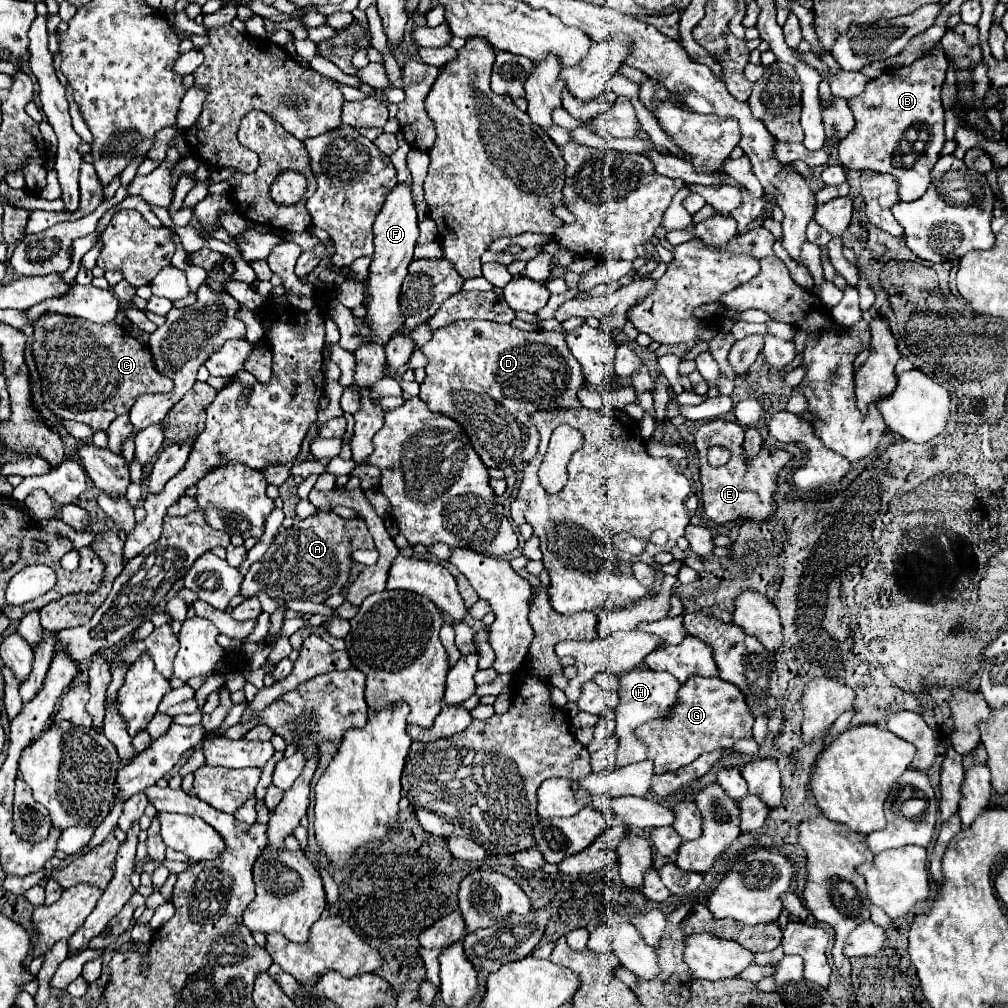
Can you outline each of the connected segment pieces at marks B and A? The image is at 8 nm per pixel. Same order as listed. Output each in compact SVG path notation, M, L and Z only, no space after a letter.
M940 45L908 67L882 73L868 83L864 95L850 99L848 105L856 119L856 129L838 143L838 161L846 169L890 173L900 179L900 195L914 201L924 195L930 171L944 147L944 107L940 87L948 71L946 53Z
M320 511L308 519L298 521L290 529L282 529L280 535L274 539L274 543L268 547L264 557L256 561L248 575L242 581L242 595L252 597L258 591L266 591L270 597L282 597L284 601L312 601L322 603L326 597L340 593L348 579L350 571L350 553L352 549L374 549L372 535L364 523L364 519L342 519L334 511Z

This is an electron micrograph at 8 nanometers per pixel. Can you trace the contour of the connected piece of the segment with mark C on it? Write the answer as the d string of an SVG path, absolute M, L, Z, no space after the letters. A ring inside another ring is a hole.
M46 313L38 321L34 321L34 341L32 353L36 361L36 369L42 381L42 397L44 405L58 415L60 419L72 419L86 423L92 431L104 431L118 415L128 415L132 403L142 393L168 392L172 389L172 381L159 374L152 365L152 355L146 345L128 335L128 331L120 325L112 323L90 323L86 319L78 319L72 315L52 315Z

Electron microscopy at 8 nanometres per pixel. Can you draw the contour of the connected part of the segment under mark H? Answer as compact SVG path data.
M636 669L636 671L628 671L624 675L618 677L618 685L620 685L620 703L616 707L616 737L620 741L620 749L618 749L618 767L622 765L630 765L634 761L644 761L646 755L646 747L636 739L634 729L640 723L646 723L648 719L656 719L656 717L664 717L672 711L672 707L676 705L676 695L680 689L680 681L676 681L672 675L668 673L658 673L652 669Z

